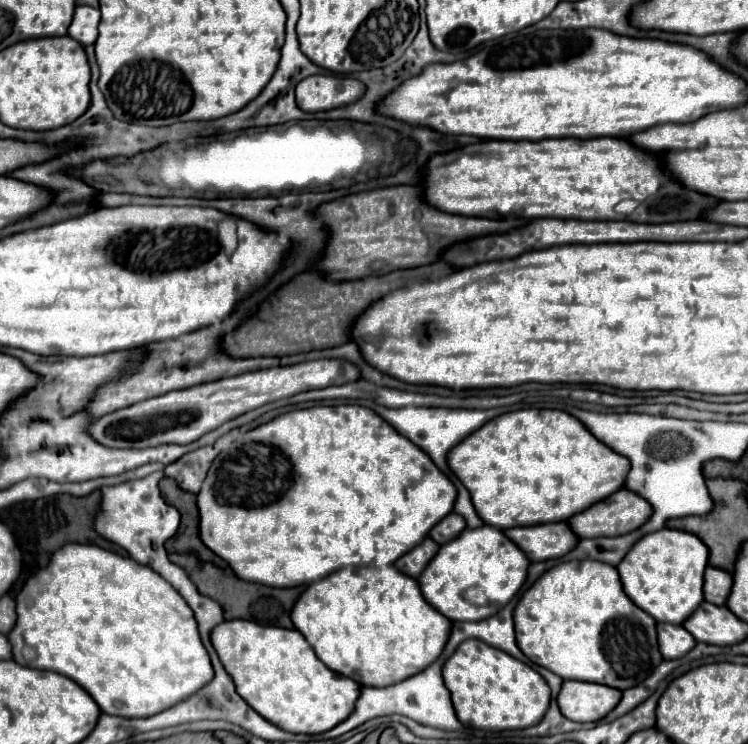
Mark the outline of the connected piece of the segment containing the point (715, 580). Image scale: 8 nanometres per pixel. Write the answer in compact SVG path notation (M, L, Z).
M706 567L704 571L704 599L714 605L724 605L732 589L732 575L724 569Z

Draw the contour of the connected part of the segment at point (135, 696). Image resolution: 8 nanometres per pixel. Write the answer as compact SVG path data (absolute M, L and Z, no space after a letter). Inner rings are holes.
M66 543L62 549L56 549L48 567L26 579L16 595L16 615L16 625L8 633L12 659L22 667L46 669L78 681L100 711L108 715L126 719L150 717L186 699L214 677L210 657L198 637L198 625L194 625L194 615L182 597L174 593L174 587L134 559L96 545ZM28 651L34 653L30 661L26 659Z

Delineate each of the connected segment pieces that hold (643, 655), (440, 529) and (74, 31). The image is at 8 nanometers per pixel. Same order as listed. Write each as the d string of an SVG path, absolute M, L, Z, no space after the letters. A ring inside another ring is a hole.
M564 561L548 569L518 601L514 631L520 651L532 663L550 669L562 679L600 683L620 691L642 683L662 661L656 641L656 621L626 597L616 567L602 561Z
M448 513L442 521L438 521L438 525L434 525L430 537L432 537L438 545L444 545L446 541L454 539L456 535L460 535L464 527L466 527L466 521L464 521L460 515Z
M80 5L76 7L68 35L82 45L92 45L98 37L98 23L100 23L100 11L88 5Z

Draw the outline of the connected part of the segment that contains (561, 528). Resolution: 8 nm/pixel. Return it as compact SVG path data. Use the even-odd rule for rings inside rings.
M566 523L512 527L504 529L504 535L516 543L530 561L562 557L578 543L578 537L574 537Z

